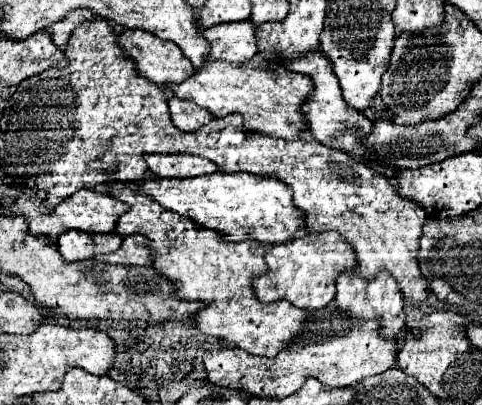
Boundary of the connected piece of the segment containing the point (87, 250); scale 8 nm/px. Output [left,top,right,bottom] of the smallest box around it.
[58,231,102,263]

